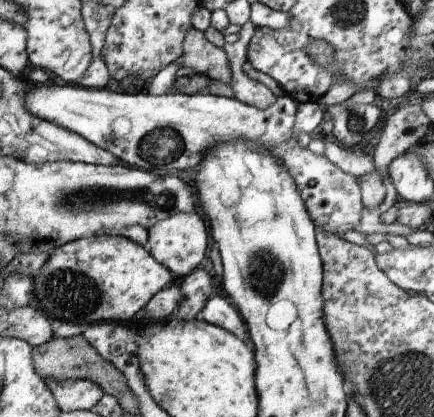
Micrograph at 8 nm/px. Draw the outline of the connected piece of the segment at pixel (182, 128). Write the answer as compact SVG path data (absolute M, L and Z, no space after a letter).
M181 59L170 63L168 66L166 66L165 69L160 70L160 72L158 72L156 76L153 76L148 80L146 85L146 92L138 94L112 92L112 90L109 89L98 90L97 88L82 88L78 85L69 85L68 83L65 86L62 86L62 84L55 84L53 82L48 82L46 84L43 84L42 86L29 84L29 87L26 91L26 107L32 112L32 114L36 114L38 118L42 118L44 120L47 120L48 122L56 123L56 126L64 127L66 130L75 132L76 134L79 134L80 136L88 139L91 143L95 143L96 146L99 146L104 150L109 150L110 152L112 152L112 154L115 154L121 162L126 162L126 165L130 164L130 166L139 166L145 171L151 171L154 170L154 168L166 168L166 170L186 170L188 168L196 169L200 166L202 158L204 158L204 152L210 152L210 150L212 150L212 146L216 146L216 144L220 144L220 142L246 140L246 142L252 142L252 144L258 144L258 146L266 146L270 154L274 154L276 158L280 158L280 160L282 160L282 166L284 166L284 168L288 170L288 174L291 174L292 178L294 178L296 186L299 186L299 193L303 195L304 202L307 205L308 214L311 214L312 222L315 222L316 226L320 226L320 230L322 232L328 232L328 234L334 234L334 236L342 238L344 232L347 232L348 230L355 230L357 228L357 226L360 224L360 218L364 216L364 206L362 206L362 202L360 202L359 178L343 172L340 168L331 163L325 155L317 155L310 149L301 147L298 144L298 140L296 138L292 138L292 136L294 136L295 121L298 117L299 112L299 103L297 103L295 99L290 98L288 95L280 96L276 99L276 102L274 102L274 104L270 106L270 108L266 108L266 110L260 110L260 108L250 106L249 104L244 104L236 98L230 99L211 94L172 94L170 93L170 90L174 88L174 82L176 82L177 72L183 66L184 64L182 63Z

